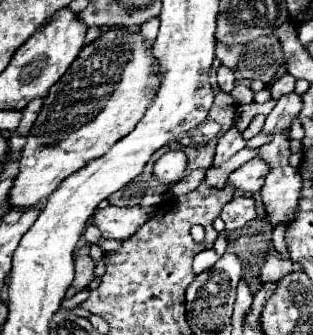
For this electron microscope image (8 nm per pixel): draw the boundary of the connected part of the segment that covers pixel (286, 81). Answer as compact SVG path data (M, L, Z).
M285 73L283 77L279 77L279 79L273 83L273 87L271 87L273 99L279 99L279 95L291 93L291 91L293 91L293 85L295 85L295 79L293 79L289 73Z

